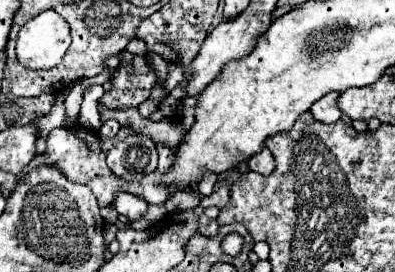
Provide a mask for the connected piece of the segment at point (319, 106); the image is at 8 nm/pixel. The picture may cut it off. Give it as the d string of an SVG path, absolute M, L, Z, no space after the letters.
M329 93L329 95L323 95L321 101L313 103L313 107L311 107L313 117L321 119L321 123L339 121L341 119L341 111L337 107L337 97L339 97L339 93Z

